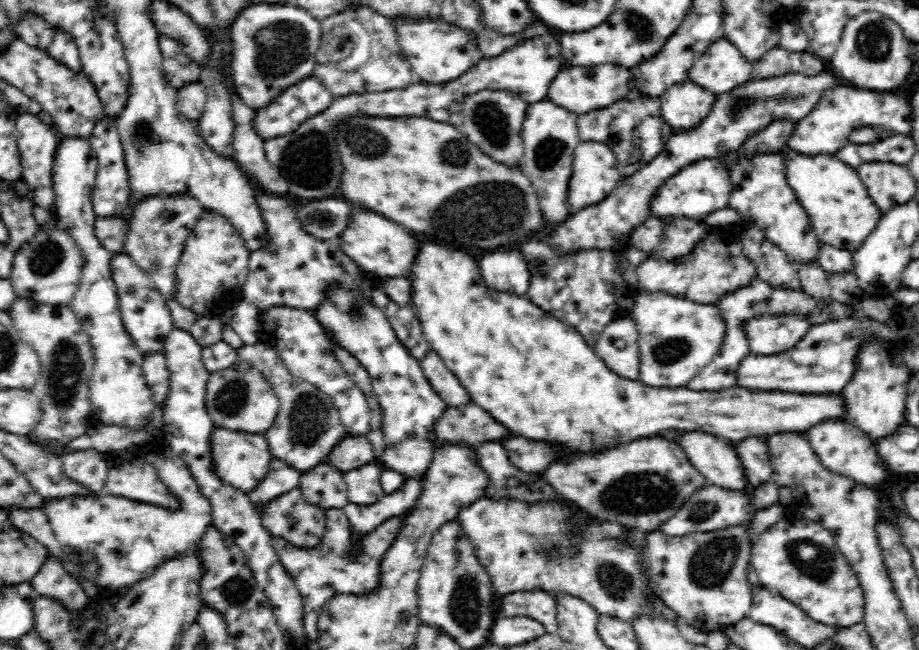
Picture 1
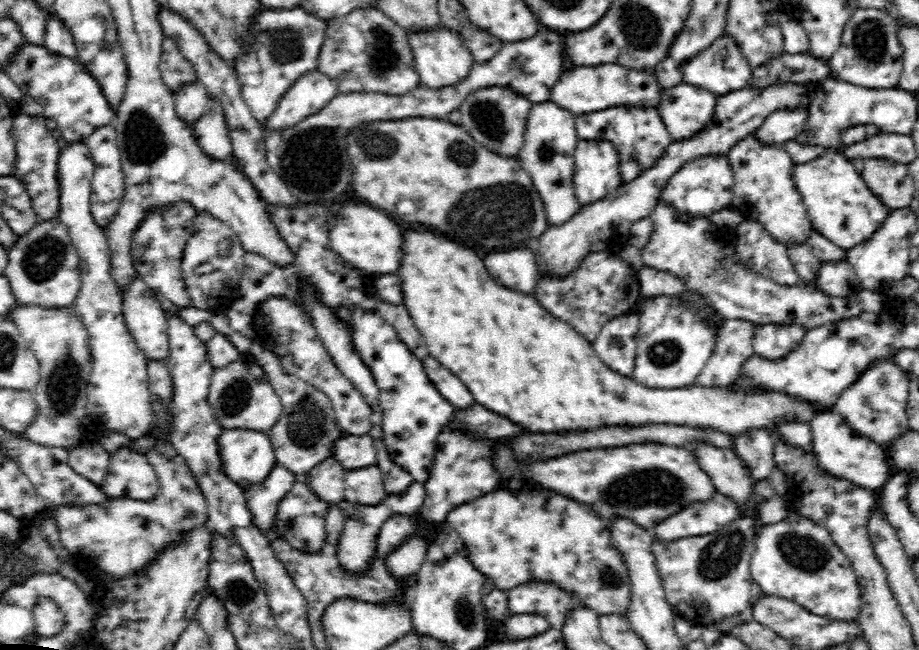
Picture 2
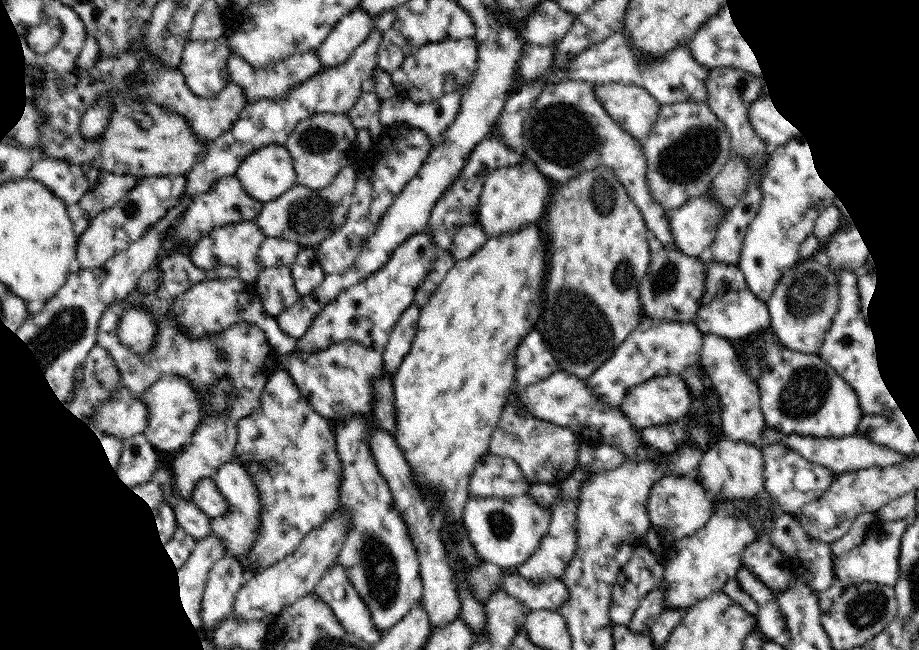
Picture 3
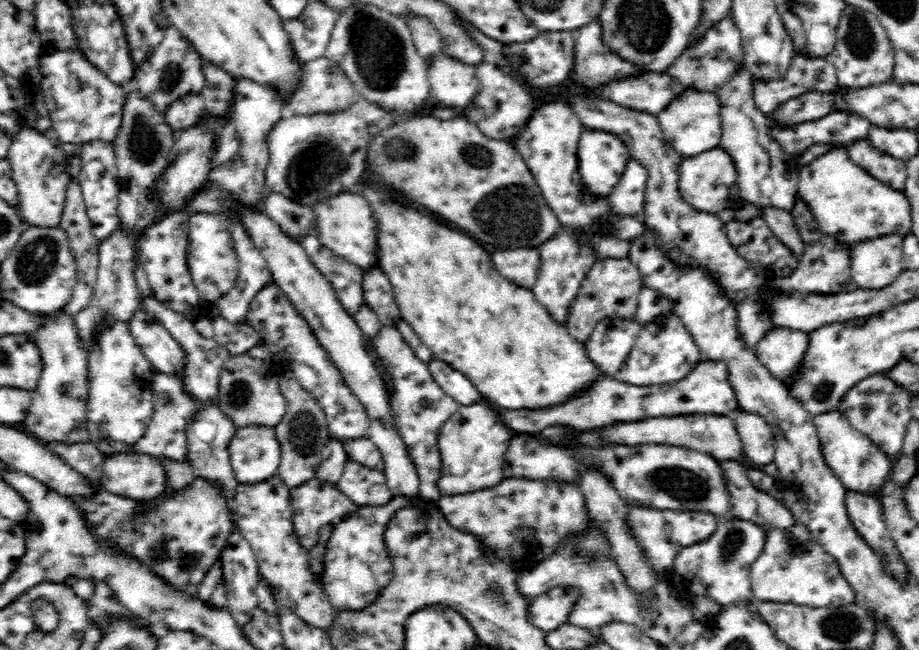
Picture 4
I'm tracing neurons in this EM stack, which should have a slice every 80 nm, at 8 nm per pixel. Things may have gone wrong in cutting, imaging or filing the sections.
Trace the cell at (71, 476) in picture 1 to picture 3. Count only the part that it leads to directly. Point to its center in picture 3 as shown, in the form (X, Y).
(208, 23)

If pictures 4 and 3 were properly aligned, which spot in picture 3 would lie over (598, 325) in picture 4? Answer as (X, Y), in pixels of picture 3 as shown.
(507, 455)

